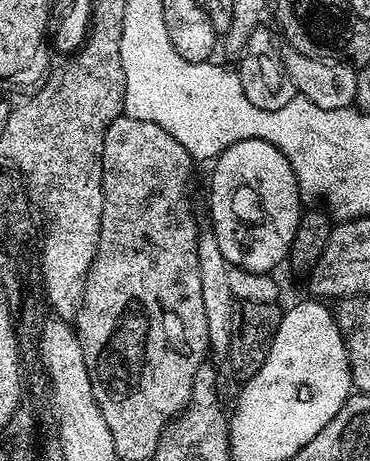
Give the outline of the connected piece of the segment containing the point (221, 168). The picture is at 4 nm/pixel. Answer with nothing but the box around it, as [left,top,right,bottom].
[212,140,302,274]

